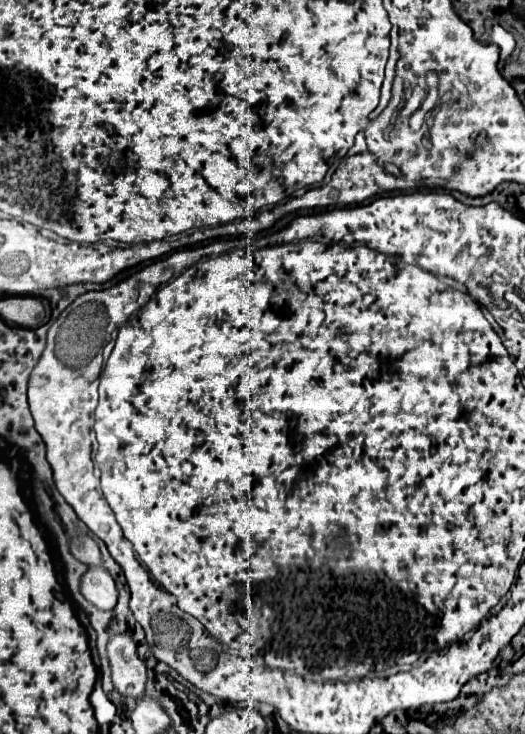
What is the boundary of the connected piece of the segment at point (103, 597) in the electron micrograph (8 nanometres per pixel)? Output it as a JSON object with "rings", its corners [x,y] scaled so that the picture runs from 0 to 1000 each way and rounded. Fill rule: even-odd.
{"rings":[[[198,774],[168,777],[156,785],[152,804],[156,804],[156,812],[190,831],[213,831],[225,820],[225,804],[221,804],[217,787]]]}

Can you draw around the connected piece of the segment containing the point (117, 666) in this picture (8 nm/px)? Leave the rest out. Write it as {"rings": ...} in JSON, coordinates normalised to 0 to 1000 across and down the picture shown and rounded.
{"rings":[[[240,864],[210,869],[206,899],[213,907],[217,937],[232,948],[270,951],[278,932],[278,905],[259,891],[259,875]]]}

